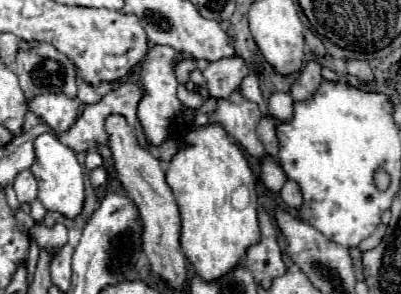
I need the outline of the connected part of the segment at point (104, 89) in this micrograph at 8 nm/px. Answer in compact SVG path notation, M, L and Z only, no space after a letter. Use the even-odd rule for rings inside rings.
M77 79L77 83L79 83L79 93L77 93L77 97L79 97L85 105L99 103L107 93L111 93L113 89L117 89L117 87L121 85L119 81L115 81L115 83L103 83L103 85L99 85L99 87L91 87L91 85L87 85L87 83L81 81L81 79Z

